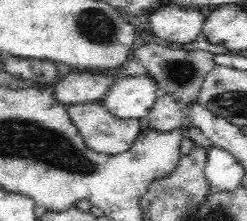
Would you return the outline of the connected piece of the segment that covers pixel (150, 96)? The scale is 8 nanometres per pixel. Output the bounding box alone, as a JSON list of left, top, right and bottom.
[103,76,156,119]

